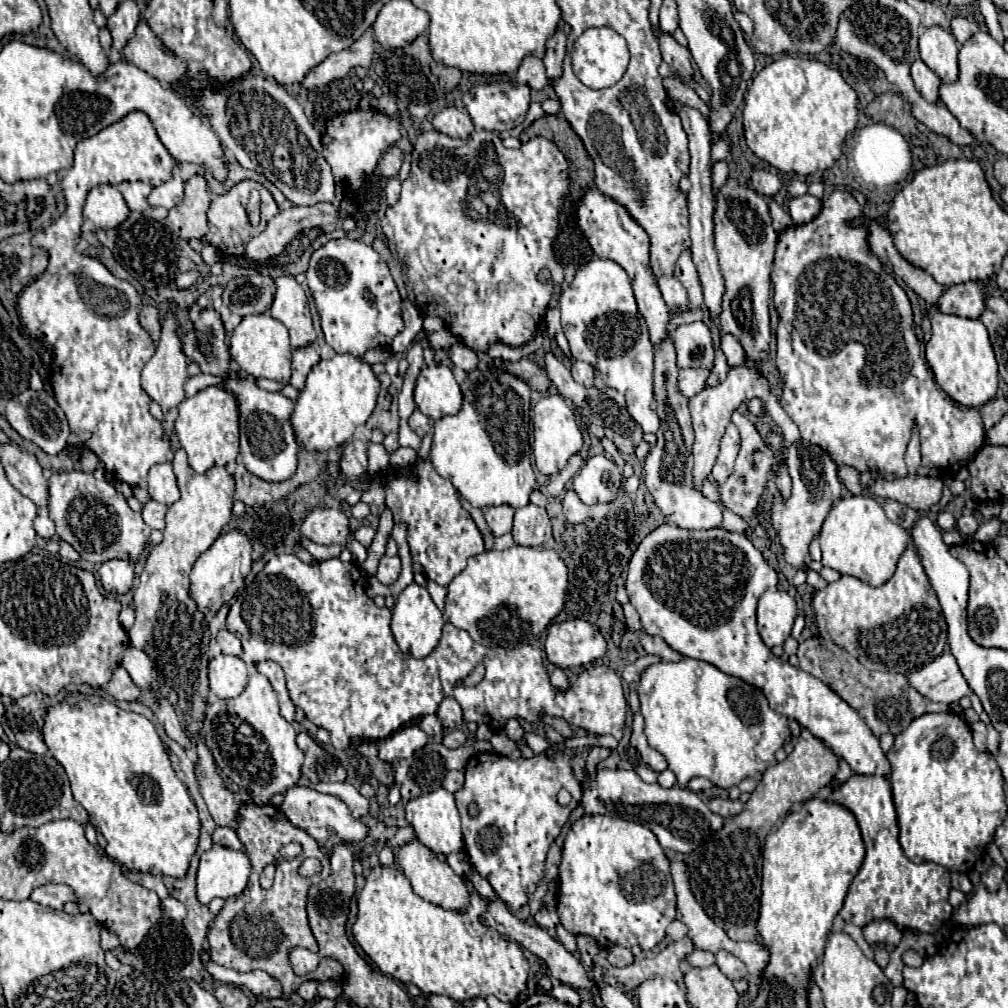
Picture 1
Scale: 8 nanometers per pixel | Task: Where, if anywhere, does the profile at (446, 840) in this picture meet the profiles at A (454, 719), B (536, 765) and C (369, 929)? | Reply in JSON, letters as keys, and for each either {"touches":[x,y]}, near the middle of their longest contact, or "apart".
{"A":"apart","B":{"touches":[460,820]},"C":"apart"}

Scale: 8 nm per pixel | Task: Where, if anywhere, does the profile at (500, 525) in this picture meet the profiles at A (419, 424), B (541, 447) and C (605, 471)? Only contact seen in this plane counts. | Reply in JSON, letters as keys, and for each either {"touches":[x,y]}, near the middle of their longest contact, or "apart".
{"A":"apart","B":"apart","C":"apart"}

